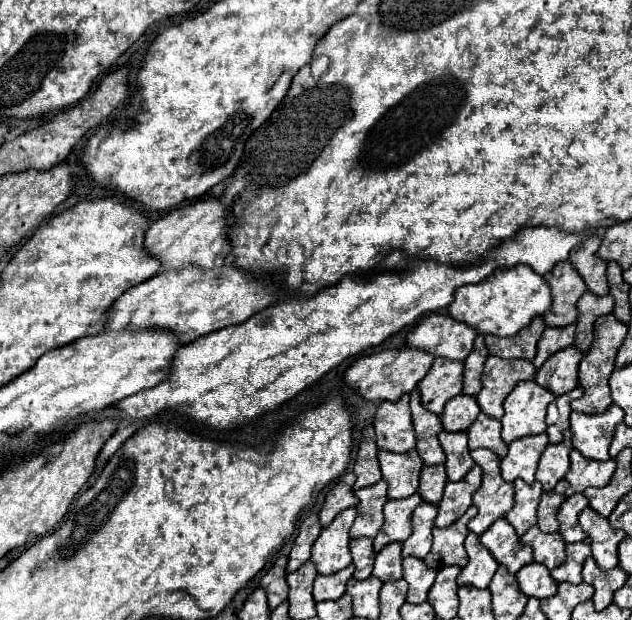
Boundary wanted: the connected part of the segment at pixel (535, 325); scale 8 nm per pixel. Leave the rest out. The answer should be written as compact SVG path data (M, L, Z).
M535 317L531 325L521 329L513 337L495 337L485 335L485 343L489 347L491 355L503 357L503 359L529 359L533 361L537 353L537 341L541 339L541 333L545 329L543 317Z

